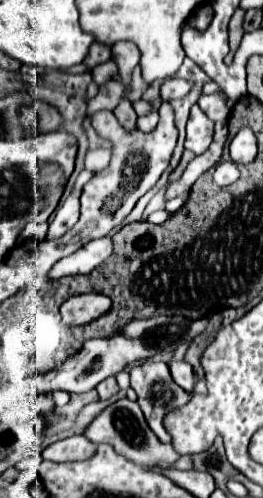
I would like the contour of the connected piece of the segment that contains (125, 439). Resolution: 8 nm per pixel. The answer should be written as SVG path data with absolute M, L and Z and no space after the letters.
M127 398L117 400L115 404L111 404L109 408L105 408L87 428L85 436L95 442L107 442L111 444L121 456L127 456L131 462L139 464L139 466L155 466L155 468L169 468L179 460L179 454L173 450L171 444L163 444L159 442L159 438L153 434L153 430L147 426L143 412L139 408L137 402L131 402Z

